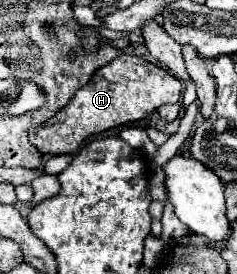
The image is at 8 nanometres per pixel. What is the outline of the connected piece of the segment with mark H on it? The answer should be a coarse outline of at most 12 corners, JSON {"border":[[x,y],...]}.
{"border":[[123,53],[29,129],[39,153],[95,133],[181,99],[181,81]]}

